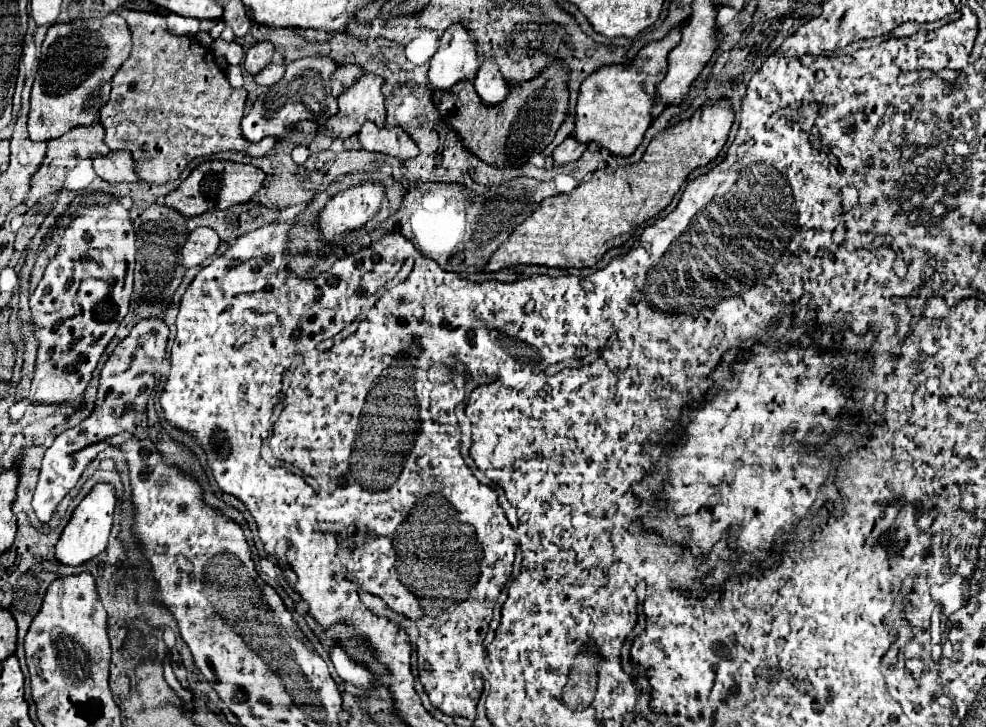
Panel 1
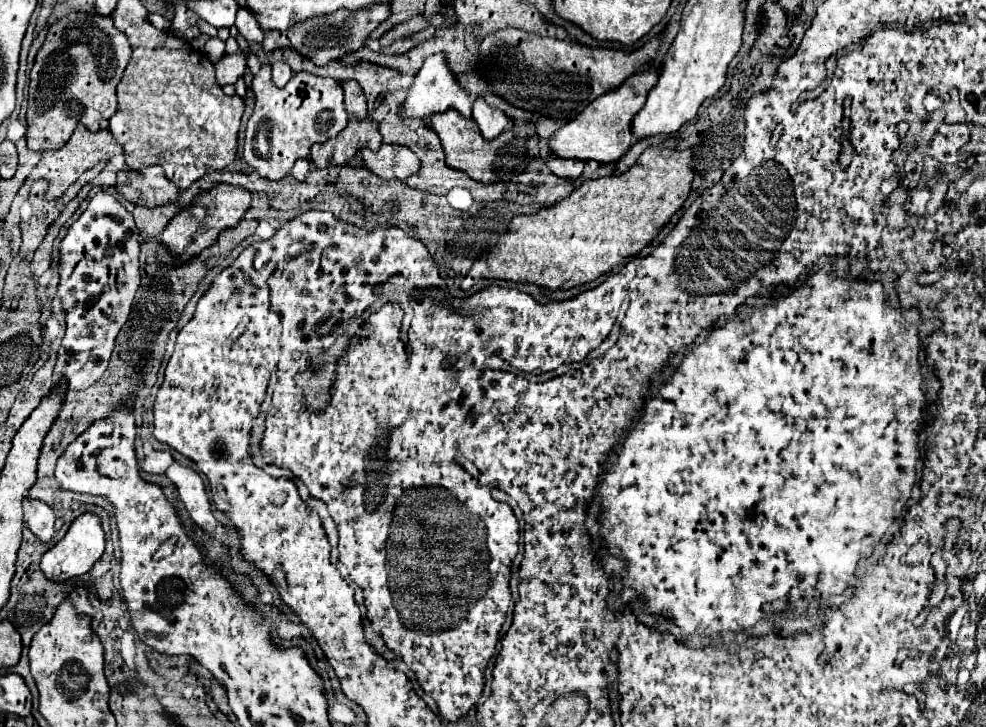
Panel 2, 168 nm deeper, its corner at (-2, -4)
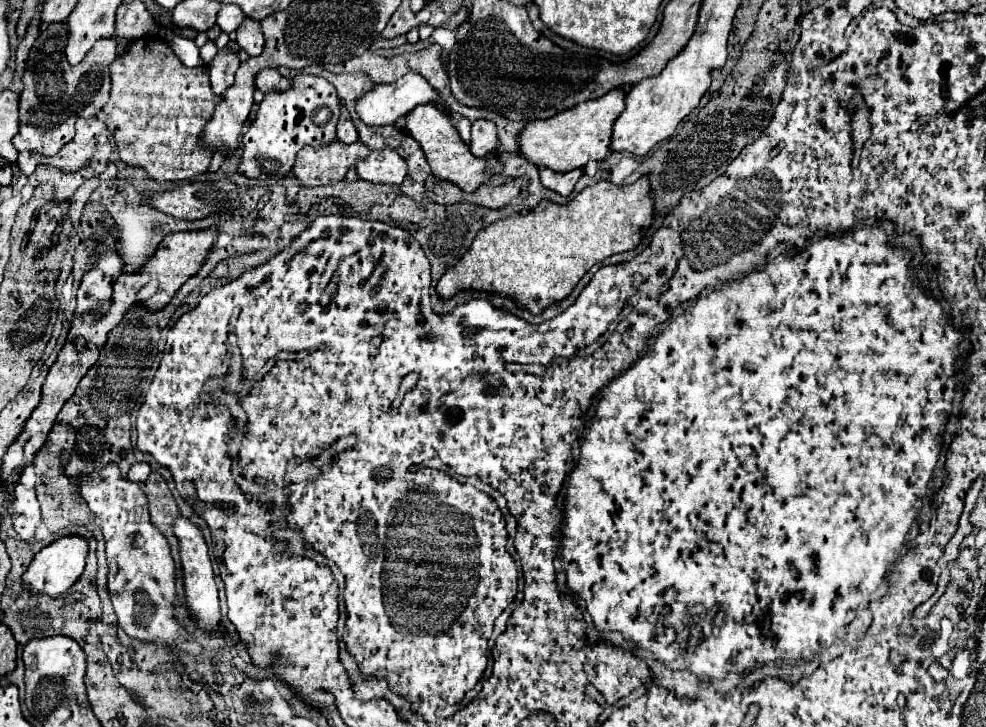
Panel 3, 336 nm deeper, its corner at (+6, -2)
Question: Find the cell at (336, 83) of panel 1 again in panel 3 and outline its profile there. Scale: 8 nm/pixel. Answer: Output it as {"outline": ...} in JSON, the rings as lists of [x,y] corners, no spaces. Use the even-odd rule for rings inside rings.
{"outline":[[[340,105],[340,121],[338,121],[338,139],[342,143],[354,143],[358,141],[358,131],[350,119],[350,113],[346,105]]]}

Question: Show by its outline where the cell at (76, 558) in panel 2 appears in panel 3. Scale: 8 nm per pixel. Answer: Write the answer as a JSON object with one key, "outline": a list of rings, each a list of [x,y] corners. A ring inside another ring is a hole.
{"outline":[[[80,535],[60,537],[34,555],[28,571],[24,573],[24,585],[28,585],[28,589],[36,589],[36,593],[62,595],[82,575],[86,557],[88,557],[88,541],[84,537]]]}

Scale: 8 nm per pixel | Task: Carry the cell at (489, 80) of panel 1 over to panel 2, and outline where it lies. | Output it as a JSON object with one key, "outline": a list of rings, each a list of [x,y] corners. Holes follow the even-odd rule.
{"outline":[[[478,97],[476,103],[474,103],[472,119],[476,121],[482,137],[488,139],[488,141],[496,139],[502,131],[506,131],[508,127],[512,127],[512,125],[510,125],[512,121],[510,121],[502,111],[486,105],[486,101],[484,101],[482,97]]]}

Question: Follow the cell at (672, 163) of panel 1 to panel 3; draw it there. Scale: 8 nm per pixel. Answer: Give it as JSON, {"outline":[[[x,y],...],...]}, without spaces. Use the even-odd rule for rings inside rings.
{"outline":[[[644,175],[632,185],[614,185],[612,181],[600,181],[592,187],[582,189],[570,203],[564,205],[558,205],[554,201],[540,201],[534,209],[520,217],[506,217],[482,229],[476,235],[470,251],[464,253],[462,261],[458,261],[452,269],[448,269],[448,273],[442,275],[436,291],[444,299],[456,295],[456,291],[462,289],[490,291],[512,297],[520,307],[526,307],[530,313],[538,315],[554,301],[568,297],[584,273],[590,271],[596,263],[604,261],[610,255],[636,249],[652,225],[654,213],[650,179]]]}

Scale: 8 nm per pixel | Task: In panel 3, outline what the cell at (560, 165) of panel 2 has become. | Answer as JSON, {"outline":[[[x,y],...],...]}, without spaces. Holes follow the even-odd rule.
{"outline":[[[540,169],[540,181],[548,189],[552,189],[560,195],[570,195],[576,181],[580,179],[580,175],[582,175],[582,169],[572,169],[572,171],[566,171],[566,173],[558,173],[558,171],[552,171],[552,169]]]}

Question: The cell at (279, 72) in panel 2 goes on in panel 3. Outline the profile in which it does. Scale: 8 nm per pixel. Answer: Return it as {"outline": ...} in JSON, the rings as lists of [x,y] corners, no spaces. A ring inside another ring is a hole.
{"outline":[[[262,69],[258,75],[256,75],[256,87],[262,91],[262,93],[268,93],[272,89],[288,89],[292,85],[290,79],[282,77],[276,69]]]}

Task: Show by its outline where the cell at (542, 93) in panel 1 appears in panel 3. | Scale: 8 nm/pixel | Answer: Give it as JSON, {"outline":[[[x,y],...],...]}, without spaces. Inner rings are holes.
{"outline":[[[432,103],[418,105],[412,113],[408,113],[408,117],[404,117],[404,127],[424,149],[424,155],[426,155],[434,175],[456,183],[462,191],[472,193],[476,187],[480,187],[484,181],[488,181],[492,175],[498,175],[504,169],[504,163],[500,161],[500,153],[496,153],[496,151],[492,151],[484,157],[472,155],[468,145],[456,133],[456,127],[452,125],[448,113],[444,109],[440,109],[438,105],[432,105]]]}

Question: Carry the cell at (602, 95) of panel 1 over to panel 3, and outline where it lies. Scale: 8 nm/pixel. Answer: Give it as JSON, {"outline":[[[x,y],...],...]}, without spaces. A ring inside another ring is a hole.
{"outline":[[[612,89],[604,97],[580,103],[558,117],[550,117],[544,121],[532,121],[518,135],[520,153],[528,157],[538,167],[550,167],[554,171],[572,171],[582,169],[588,161],[602,161],[610,153],[612,125],[624,111],[624,89]]]}

